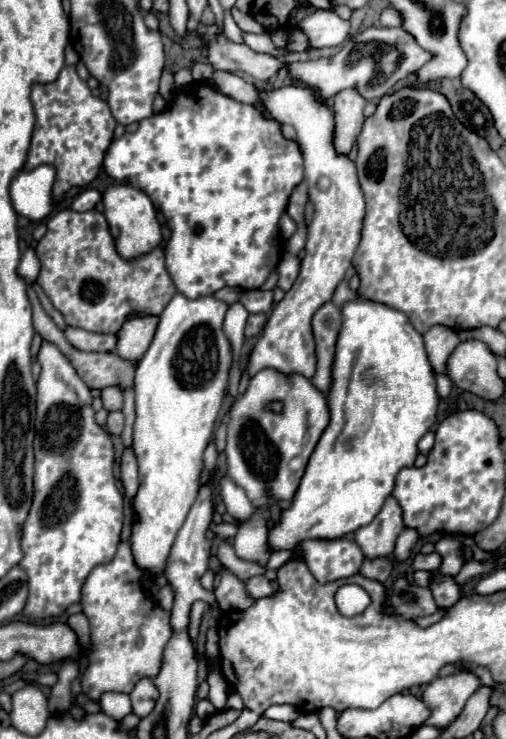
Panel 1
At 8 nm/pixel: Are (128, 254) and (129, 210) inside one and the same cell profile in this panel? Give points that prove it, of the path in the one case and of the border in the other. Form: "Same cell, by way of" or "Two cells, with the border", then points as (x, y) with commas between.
Same cell, by way of (129, 250), (137, 226)

